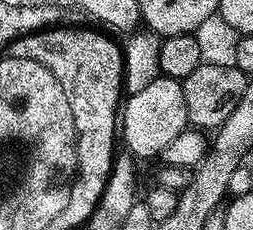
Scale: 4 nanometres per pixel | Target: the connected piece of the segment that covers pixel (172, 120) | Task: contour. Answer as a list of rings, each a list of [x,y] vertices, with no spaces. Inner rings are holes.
[[[157,76],[143,91],[129,95],[119,117],[119,133],[122,138],[125,136],[124,148],[137,159],[160,158],[167,143],[175,143],[188,125],[187,103],[183,100],[181,82],[163,76]]]

